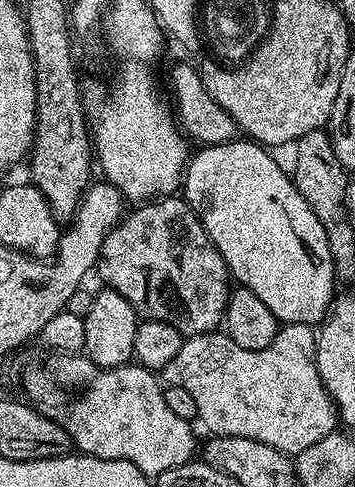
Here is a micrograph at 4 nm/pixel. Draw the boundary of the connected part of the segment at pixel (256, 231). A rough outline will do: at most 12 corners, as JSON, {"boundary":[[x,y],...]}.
{"boundary":[[268,148],[190,156],[182,198],[280,324],[322,324],[335,266]]}

